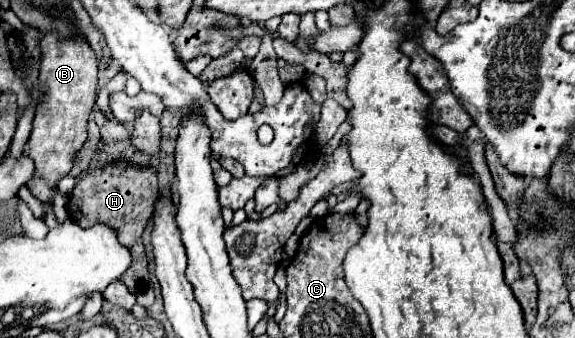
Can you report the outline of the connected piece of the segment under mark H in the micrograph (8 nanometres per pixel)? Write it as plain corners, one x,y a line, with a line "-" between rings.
119,161
119,163
107,165
105,169
95,169
87,175
81,175
77,179
77,185
69,201
69,213
73,221
77,221
81,227
91,227
97,221
109,223
111,227
117,229
119,241
133,251
133,263
127,269
127,275
121,277
121,281
135,295
137,303
143,307
151,307
155,301
153,281
149,273
149,259
147,259
141,235
145,231
147,221
153,215
157,197
159,197
159,185
157,185
155,169
143,169
125,161

